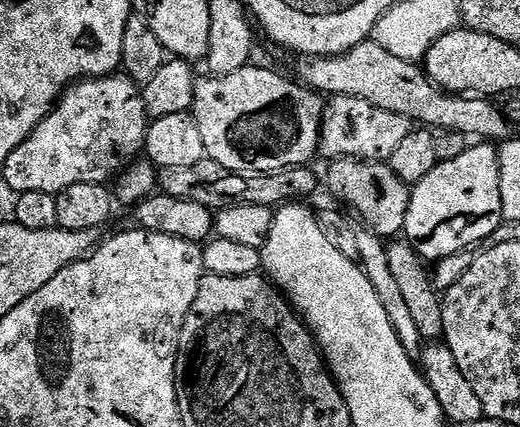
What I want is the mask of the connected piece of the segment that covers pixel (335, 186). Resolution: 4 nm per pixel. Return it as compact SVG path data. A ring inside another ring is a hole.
M345 157L339 161L331 161L325 166L324 185L330 188L330 193L338 201L343 201L356 216L359 217L361 228L370 230L376 236L389 239L403 232L406 228L406 215L410 206L410 189L399 180L389 166L376 161L355 161L353 157Z

